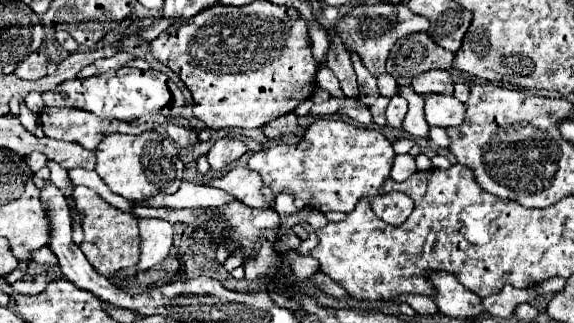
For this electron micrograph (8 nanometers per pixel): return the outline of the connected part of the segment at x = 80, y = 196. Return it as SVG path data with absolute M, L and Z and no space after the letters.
M75 186L73 192L77 208L83 212L83 242L81 242L81 252L89 260L89 264L105 278L115 280L119 286L125 284L125 278L115 278L117 272L123 268L137 266L139 262L139 228L137 228L137 218L133 218L127 212L121 212L113 206L109 206L99 194L87 186Z

